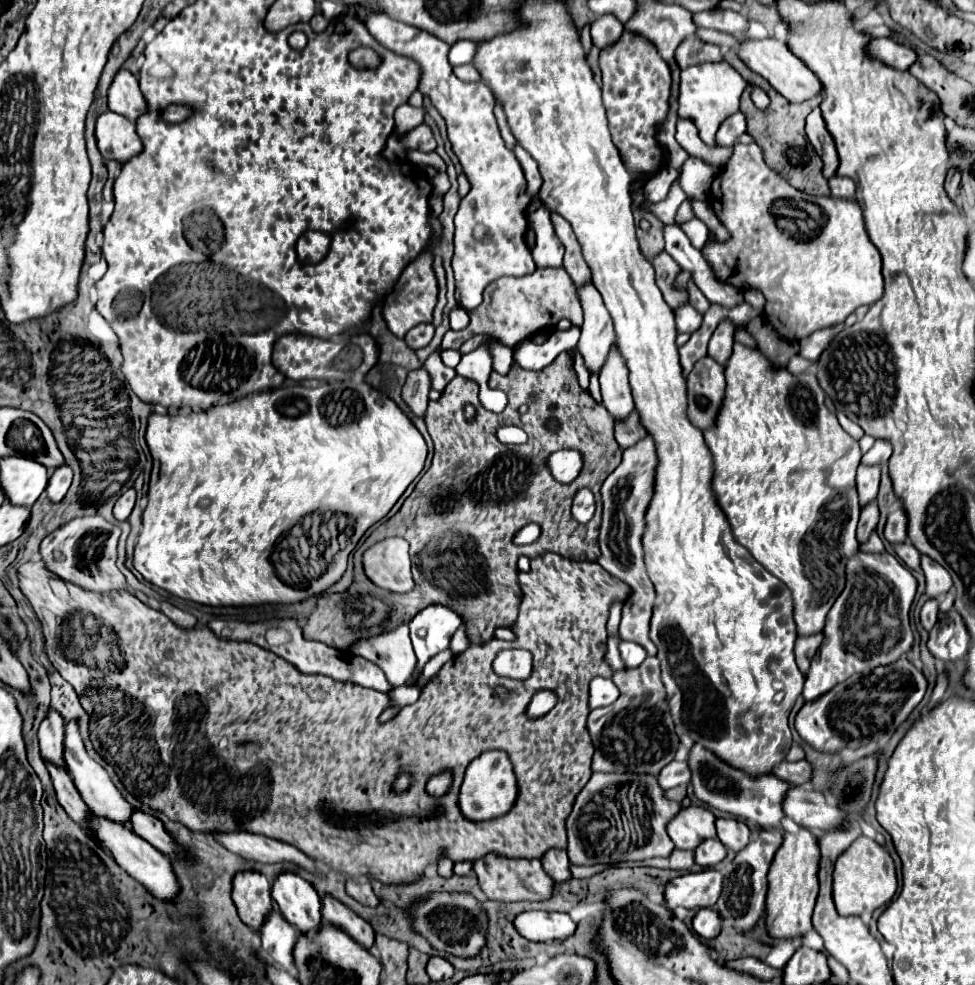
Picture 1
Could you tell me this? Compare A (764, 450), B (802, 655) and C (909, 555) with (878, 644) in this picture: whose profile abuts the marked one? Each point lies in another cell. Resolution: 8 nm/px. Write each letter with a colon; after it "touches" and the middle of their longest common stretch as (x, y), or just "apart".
A: touches (842, 588)
B: touches (815, 653)
C: touches (904, 564)

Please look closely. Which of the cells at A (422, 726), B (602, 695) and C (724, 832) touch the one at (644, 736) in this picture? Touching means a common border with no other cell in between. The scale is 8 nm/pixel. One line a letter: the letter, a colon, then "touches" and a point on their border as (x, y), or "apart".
A: touches (590, 739)
B: touches (614, 700)
C: apart

